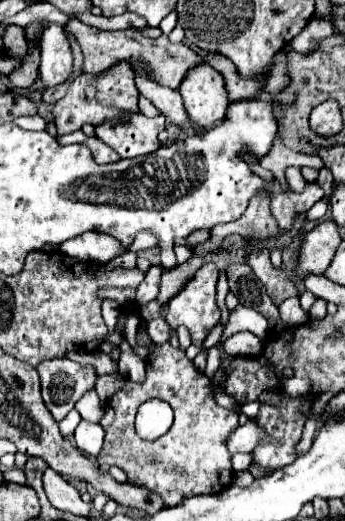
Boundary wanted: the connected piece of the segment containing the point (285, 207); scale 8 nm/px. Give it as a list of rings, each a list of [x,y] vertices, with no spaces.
[[[278,182],[274,184],[272,188],[272,214],[274,218],[278,220],[278,226],[280,226],[280,232],[288,230],[294,216],[296,214],[306,214],[312,204],[316,204],[320,198],[322,198],[322,188],[318,184],[310,184],[304,192],[294,192],[294,190],[288,190],[288,192],[282,192]]]

